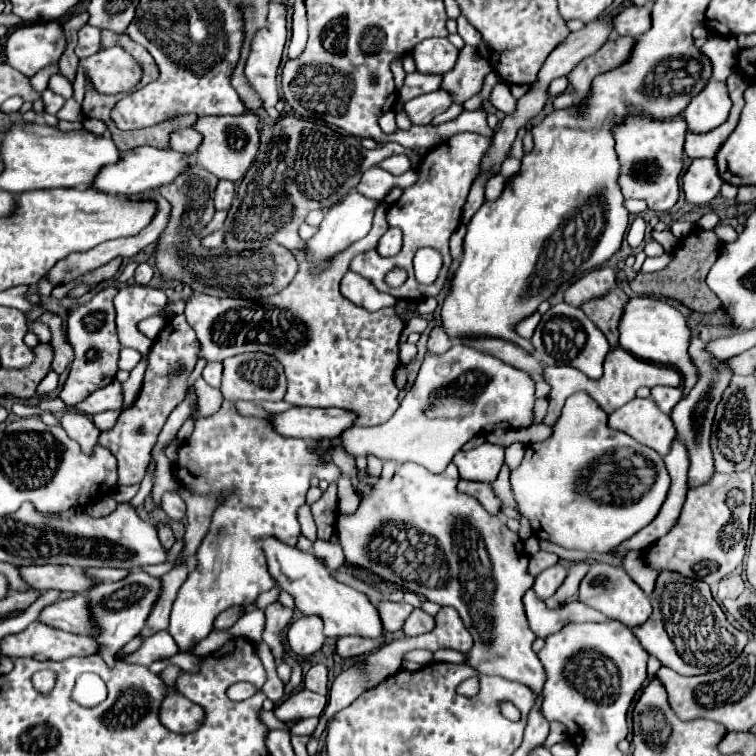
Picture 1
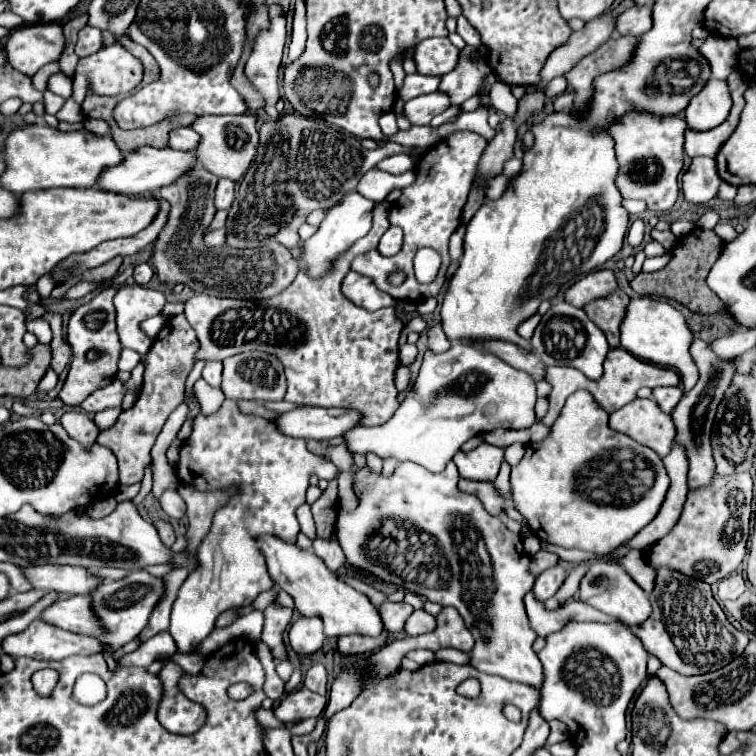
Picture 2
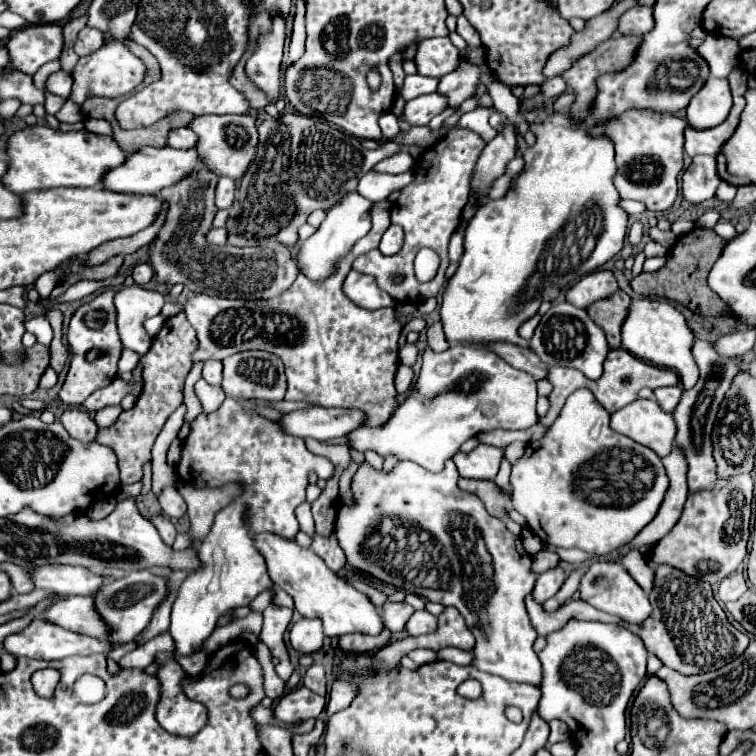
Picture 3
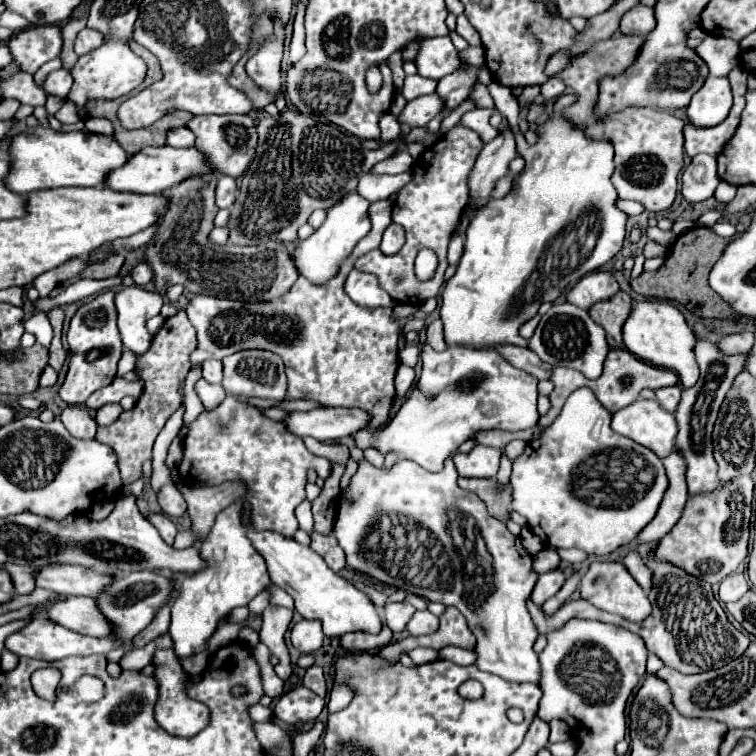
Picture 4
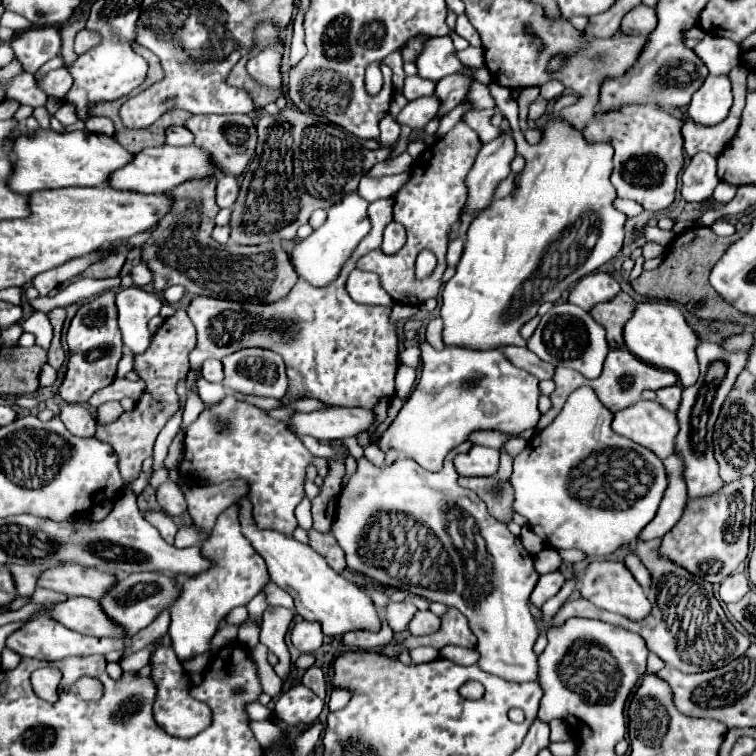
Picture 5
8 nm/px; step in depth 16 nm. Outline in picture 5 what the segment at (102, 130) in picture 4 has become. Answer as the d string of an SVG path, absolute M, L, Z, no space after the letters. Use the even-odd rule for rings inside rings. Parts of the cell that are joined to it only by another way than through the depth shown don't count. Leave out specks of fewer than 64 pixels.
M104 116L86 120L86 130L98 132L98 134L110 134L110 136L114 136L114 124L112 124L108 118L104 118Z

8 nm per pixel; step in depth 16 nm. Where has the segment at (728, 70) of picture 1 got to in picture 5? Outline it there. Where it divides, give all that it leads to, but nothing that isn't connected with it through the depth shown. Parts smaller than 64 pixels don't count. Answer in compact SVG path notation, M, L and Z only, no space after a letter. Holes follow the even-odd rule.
M708 34L694 48L694 52L706 62L706 66L712 75L726 75L736 64L740 64L740 46L726 40L726 38L720 38L720 36Z

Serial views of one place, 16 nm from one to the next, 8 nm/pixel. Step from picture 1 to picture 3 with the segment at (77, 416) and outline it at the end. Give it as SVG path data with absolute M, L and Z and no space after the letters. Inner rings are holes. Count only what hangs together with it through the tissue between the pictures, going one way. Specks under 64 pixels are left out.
M66 408L64 414L60 416L60 422L64 424L66 432L72 438L76 438L76 440L80 440L84 444L96 440L98 426L96 426L96 422L92 420L92 416L86 410L82 410L82 408Z

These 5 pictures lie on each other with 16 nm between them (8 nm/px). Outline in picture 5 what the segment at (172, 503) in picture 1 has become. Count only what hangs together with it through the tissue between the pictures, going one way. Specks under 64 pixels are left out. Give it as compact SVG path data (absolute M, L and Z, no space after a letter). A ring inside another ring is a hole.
M176 482L162 484L158 488L156 496L158 496L160 508L168 516L182 516L186 512L186 500L184 500L184 494L182 494L182 490L180 490L180 486Z

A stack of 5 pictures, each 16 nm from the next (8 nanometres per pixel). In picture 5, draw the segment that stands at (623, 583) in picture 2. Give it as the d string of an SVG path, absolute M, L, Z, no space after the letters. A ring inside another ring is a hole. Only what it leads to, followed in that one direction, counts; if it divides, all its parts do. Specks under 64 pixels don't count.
M594 560L588 564L582 580L580 580L580 594L582 598L590 600L602 610L622 614L628 620L644 620L650 612L650 602L646 598L646 592L642 586L634 580L630 570L622 562L610 562L610 560Z

